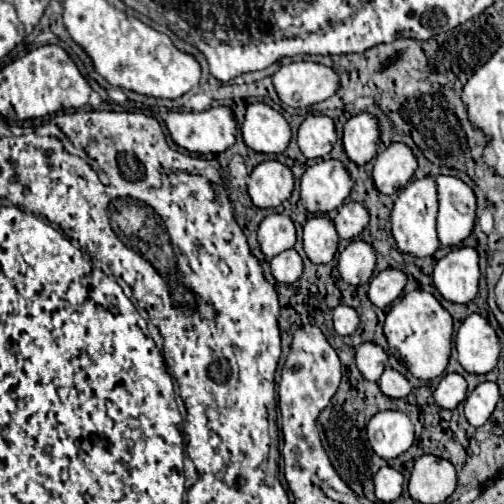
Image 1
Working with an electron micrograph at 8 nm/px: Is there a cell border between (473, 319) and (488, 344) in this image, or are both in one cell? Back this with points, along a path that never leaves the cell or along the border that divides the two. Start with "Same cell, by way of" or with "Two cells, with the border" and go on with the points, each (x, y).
Same cell, by way of (476, 333)

